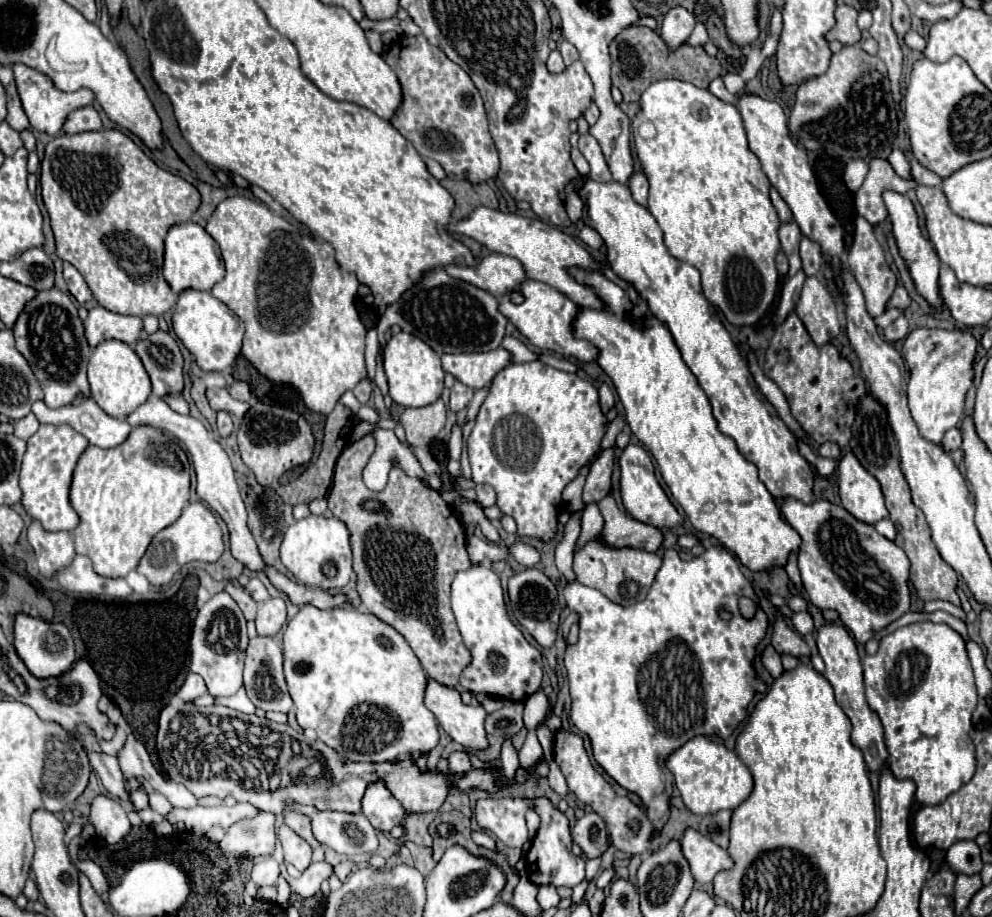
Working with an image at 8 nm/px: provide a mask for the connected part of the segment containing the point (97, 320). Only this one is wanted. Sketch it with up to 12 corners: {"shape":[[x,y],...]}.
{"shape":[[97,305],[85,319],[91,347],[105,339],[139,341],[141,317]]}

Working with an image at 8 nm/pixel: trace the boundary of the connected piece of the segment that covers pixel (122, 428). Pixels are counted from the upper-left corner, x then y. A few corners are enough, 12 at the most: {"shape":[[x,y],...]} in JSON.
{"shape":[[91,397],[49,409],[33,403],[39,423],[71,425],[91,445],[121,445],[133,431]]}

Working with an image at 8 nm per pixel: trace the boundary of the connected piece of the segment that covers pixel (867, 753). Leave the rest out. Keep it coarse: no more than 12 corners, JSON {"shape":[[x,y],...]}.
{"shape":[[825,623],[817,649],[853,745],[871,771],[889,759],[883,725],[865,701],[851,633]]}

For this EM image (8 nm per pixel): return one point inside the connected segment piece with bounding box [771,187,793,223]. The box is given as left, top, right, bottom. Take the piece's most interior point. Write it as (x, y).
(782, 208)

